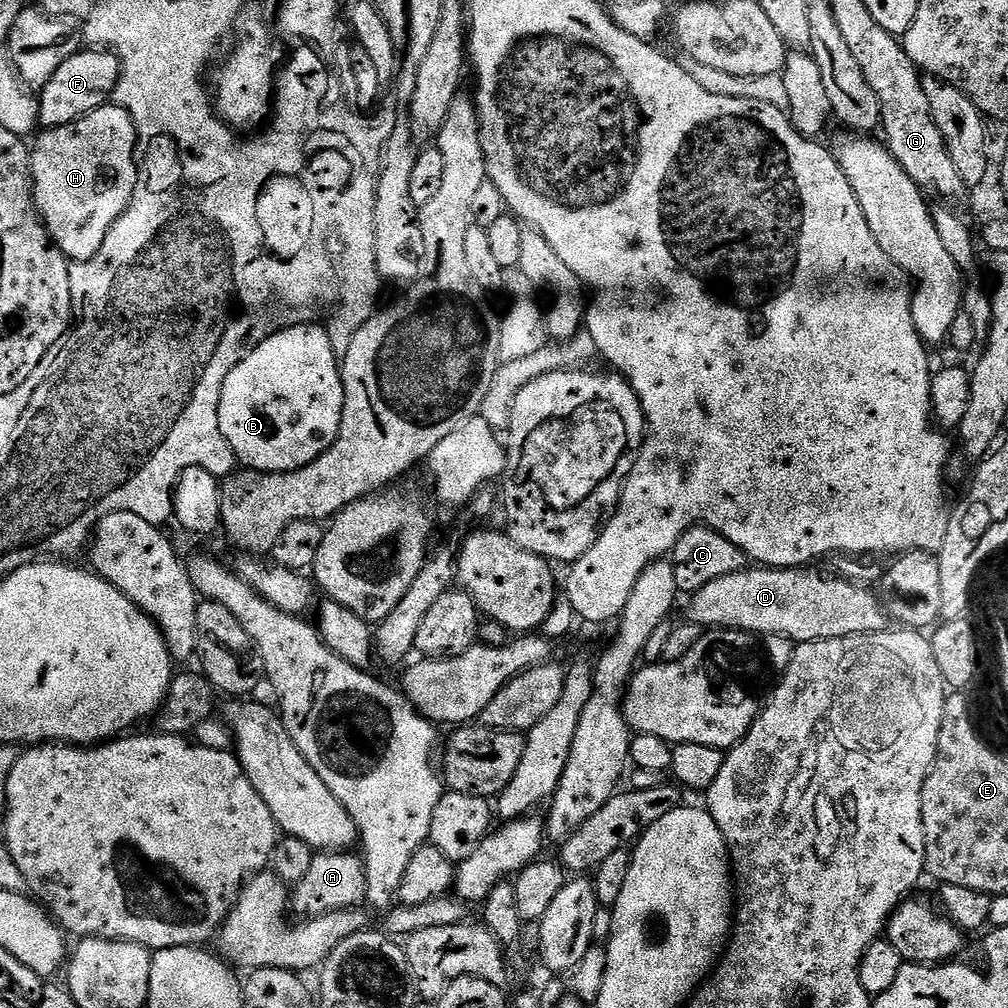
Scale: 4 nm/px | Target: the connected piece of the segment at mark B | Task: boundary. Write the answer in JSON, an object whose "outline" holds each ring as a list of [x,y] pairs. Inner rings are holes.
{"outline":[[[298,324],[291,328],[281,328],[278,332],[273,332],[264,337],[259,344],[255,345],[245,355],[243,360],[232,367],[230,374],[224,379],[222,394],[220,395],[220,405],[218,406],[218,422],[226,442],[234,450],[237,461],[241,465],[257,472],[293,472],[295,468],[304,468],[308,464],[314,463],[323,452],[336,440],[336,435],[342,422],[342,406],[344,405],[344,391],[342,390],[342,378],[340,377],[340,365],[338,363],[338,352],[332,349],[332,340],[323,332],[323,327]]]}

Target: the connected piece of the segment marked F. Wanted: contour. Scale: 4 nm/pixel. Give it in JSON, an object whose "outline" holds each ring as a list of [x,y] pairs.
{"outline":[[[78,50],[70,58],[66,58],[66,62],[62,62],[62,66],[58,66],[58,70],[54,70],[54,74],[50,78],[50,82],[46,82],[44,88],[38,92],[38,120],[44,128],[57,128],[63,124],[74,122],[78,118],[82,118],[88,112],[92,112],[101,104],[105,103],[106,98],[111,97],[112,89],[115,88],[117,78],[119,76],[119,60],[108,50]]]}

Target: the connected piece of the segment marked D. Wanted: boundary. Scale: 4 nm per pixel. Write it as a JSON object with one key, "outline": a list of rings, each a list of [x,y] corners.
{"outline":[[[749,566],[747,568],[742,569],[741,572],[735,572],[734,574],[726,574],[726,578],[714,578],[714,582],[706,582],[706,586],[702,586],[697,592],[691,593],[690,599],[692,600],[688,604],[688,616],[687,619],[691,621],[693,624],[699,624],[708,630],[739,630],[741,632],[746,632],[749,634],[757,634],[756,632],[761,632],[764,638],[769,636],[784,636],[786,639],[795,642],[796,644],[805,644],[806,642],[814,642],[815,640],[829,640],[830,638],[842,638],[843,636],[857,636],[858,634],[862,634],[863,632],[882,632],[885,631],[889,627],[890,617],[881,601],[878,599],[877,593],[876,596],[871,592],[868,588],[863,588],[860,584],[851,584],[848,580],[839,580],[836,576],[823,576],[820,572],[808,572],[812,570],[805,570],[803,567],[798,568],[770,568],[767,566]]]}

